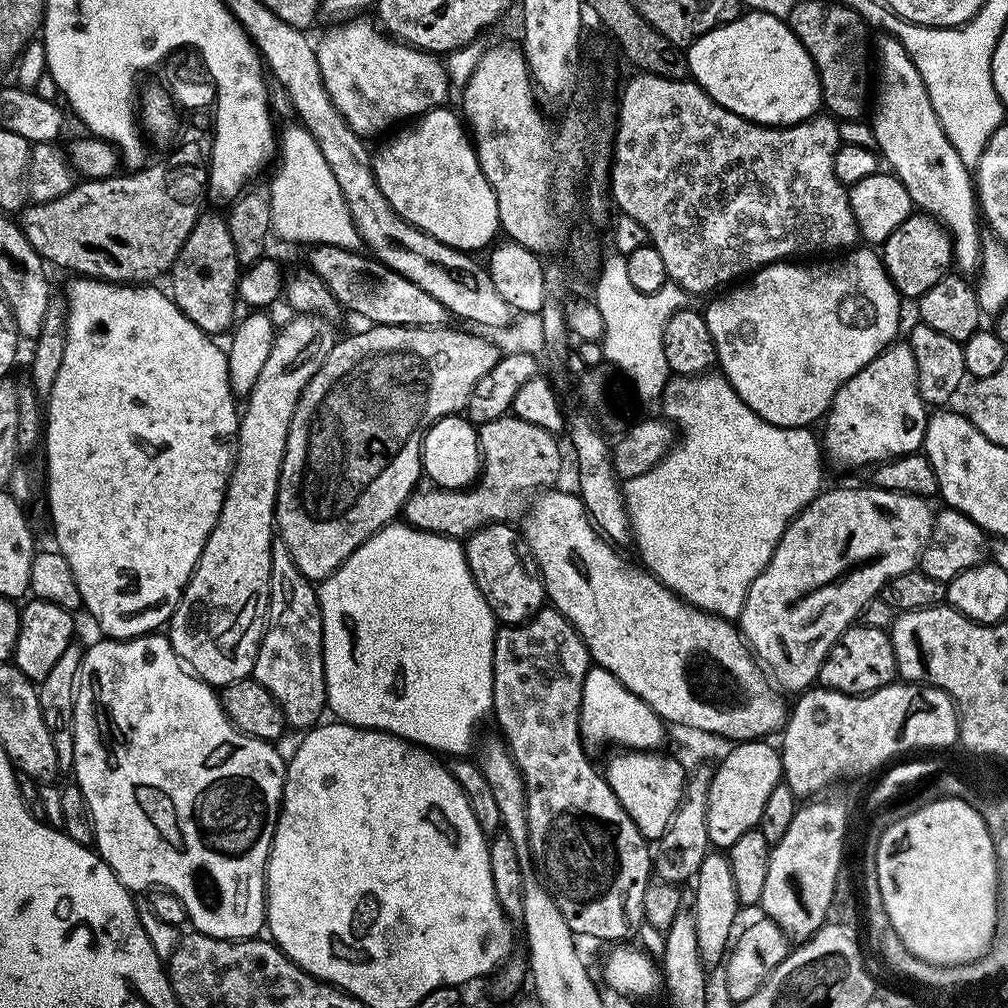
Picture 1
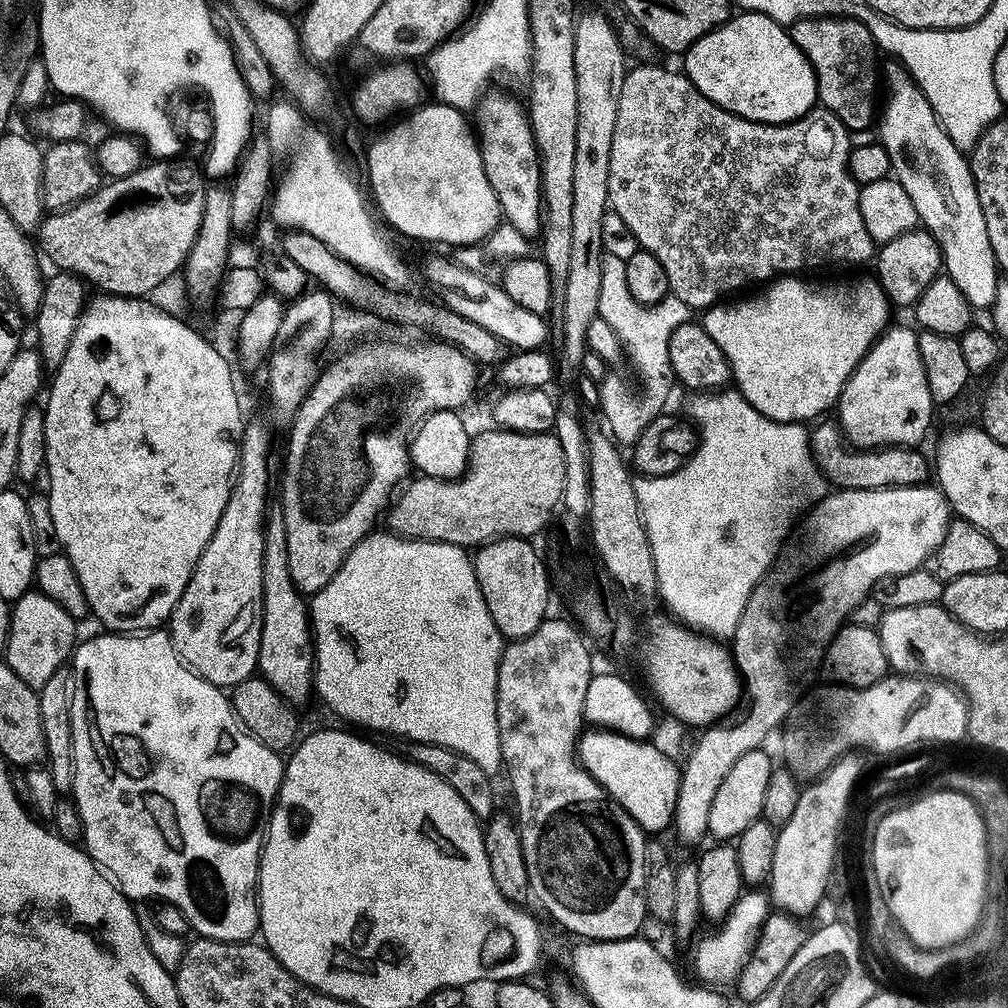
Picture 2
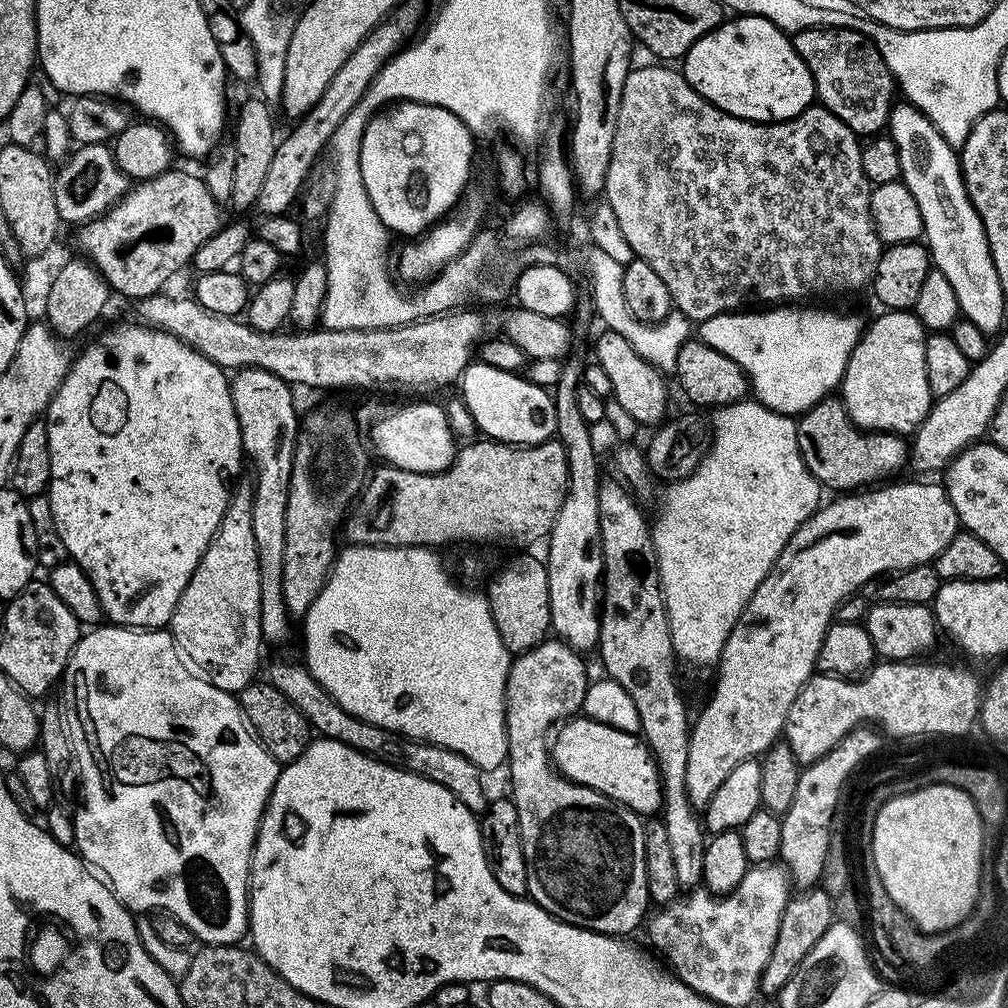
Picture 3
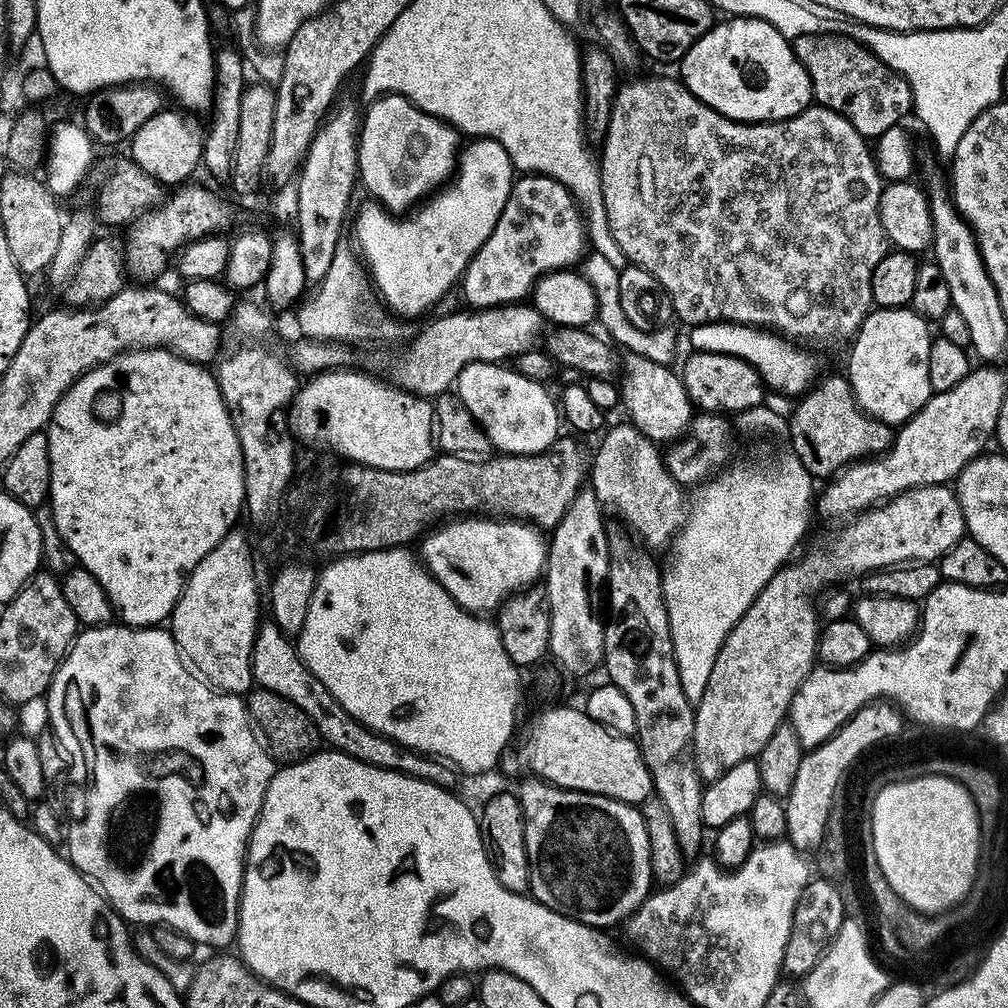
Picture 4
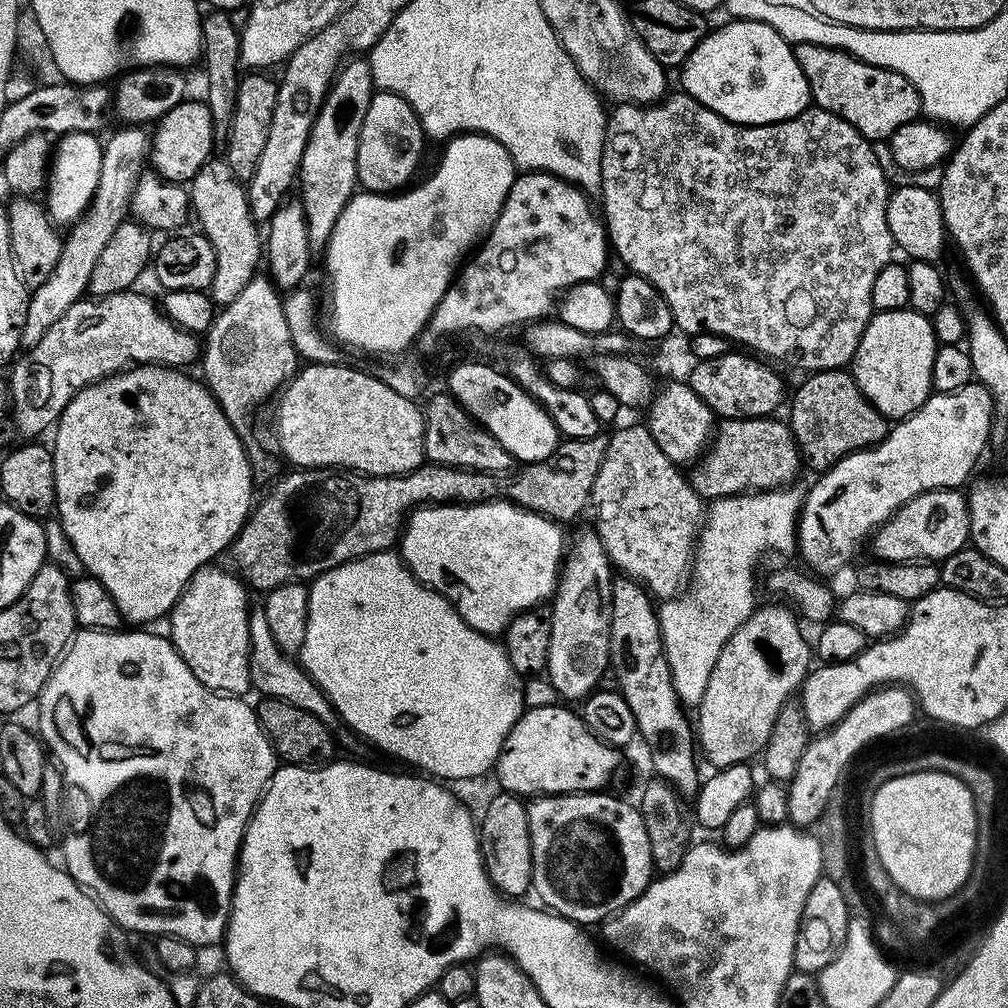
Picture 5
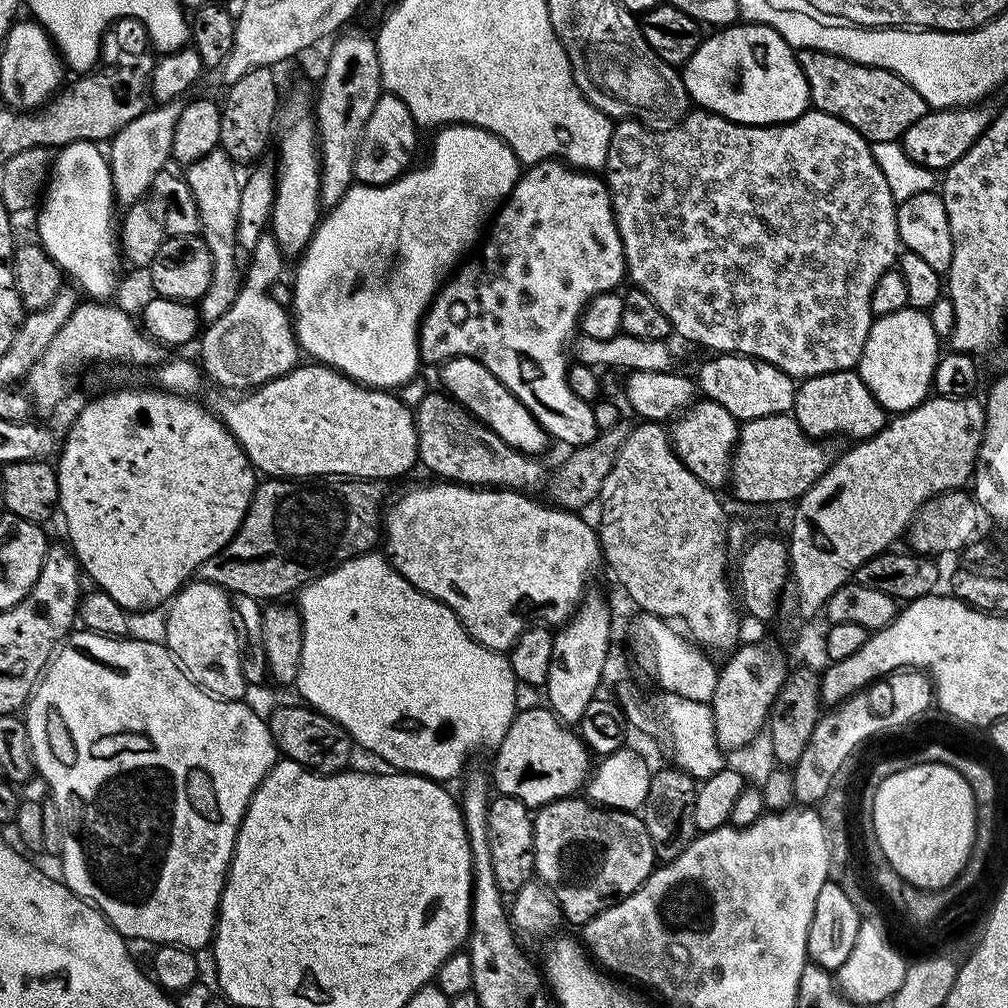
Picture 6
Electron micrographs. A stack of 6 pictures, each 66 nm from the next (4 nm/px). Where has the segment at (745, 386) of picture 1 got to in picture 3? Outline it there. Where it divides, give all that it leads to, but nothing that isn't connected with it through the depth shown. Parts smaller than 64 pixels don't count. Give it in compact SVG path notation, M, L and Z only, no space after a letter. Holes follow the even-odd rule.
M772 306L767 310L737 310L734 312L723 312L714 318L706 318L699 321L698 339L706 342L706 346L714 346L714 350L718 350L718 354L726 354L726 358L734 358L734 362L738 362L738 366L742 366L742 370L748 376L750 392L755 399L761 404L765 404L770 410L781 412L783 416L799 417L801 414L808 412L820 400L827 400L833 395L832 392L841 387L844 371L848 365L850 354L854 350L854 346L860 340L862 335L862 323L856 316L843 316L840 312L803 312L800 306Z

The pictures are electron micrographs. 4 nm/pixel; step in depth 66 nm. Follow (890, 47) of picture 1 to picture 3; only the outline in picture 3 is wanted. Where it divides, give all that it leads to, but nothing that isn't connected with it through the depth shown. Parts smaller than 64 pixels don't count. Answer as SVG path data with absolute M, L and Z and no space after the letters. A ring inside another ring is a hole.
M900 102L895 105L888 119L887 135L891 136L896 144L896 153L900 163L900 180L914 194L914 202L918 202L918 210L922 214L922 226L924 227L923 239L935 271L946 274L954 295L958 298L958 306L963 319L974 322L978 330L986 334L996 334L1001 331L1000 323L1004 320L1004 300L1006 293L1002 290L1002 282L998 282L998 270L994 270L994 262L990 254L990 246L986 242L986 230L982 226L982 218L978 210L968 197L968 191L964 185L964 175L960 173L960 158L957 149L951 148L938 134L934 122L926 118L914 105Z

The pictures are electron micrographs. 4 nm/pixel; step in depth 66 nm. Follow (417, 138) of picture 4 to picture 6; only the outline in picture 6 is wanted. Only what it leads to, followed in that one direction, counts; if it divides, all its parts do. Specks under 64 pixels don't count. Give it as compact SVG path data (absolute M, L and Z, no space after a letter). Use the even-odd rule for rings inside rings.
M382 94L378 98L378 106L374 106L374 114L370 114L370 122L366 122L366 130L362 130L354 162L355 179L360 184L379 186L390 184L403 176L413 163L411 160L416 152L416 132L418 125L412 117L411 107L401 97Z

